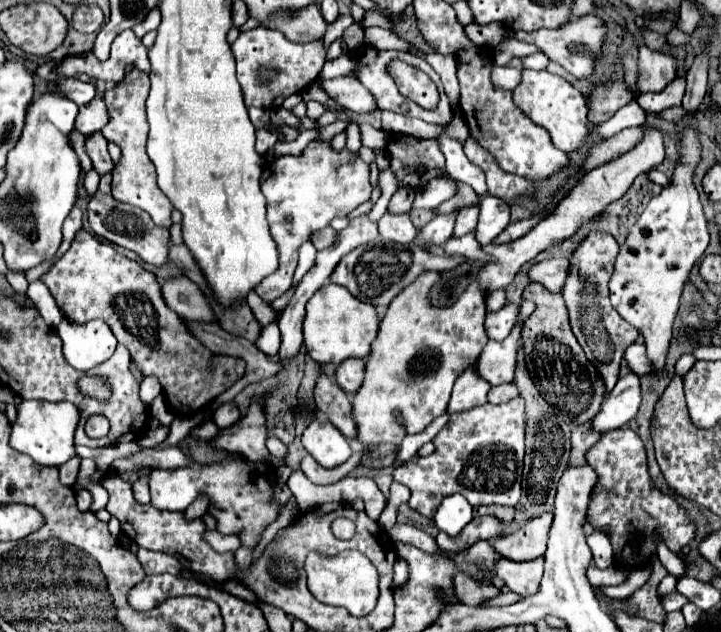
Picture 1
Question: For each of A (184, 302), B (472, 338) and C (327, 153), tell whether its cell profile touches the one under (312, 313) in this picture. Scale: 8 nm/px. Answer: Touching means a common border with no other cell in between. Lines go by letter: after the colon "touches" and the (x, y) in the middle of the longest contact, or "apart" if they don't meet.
A: apart
B: touches (372, 341)
C: apart

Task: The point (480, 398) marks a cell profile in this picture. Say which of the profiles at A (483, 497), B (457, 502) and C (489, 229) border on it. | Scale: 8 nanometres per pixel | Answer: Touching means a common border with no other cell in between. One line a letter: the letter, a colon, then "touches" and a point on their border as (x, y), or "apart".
A: touches (469, 408)
B: apart
C: apart

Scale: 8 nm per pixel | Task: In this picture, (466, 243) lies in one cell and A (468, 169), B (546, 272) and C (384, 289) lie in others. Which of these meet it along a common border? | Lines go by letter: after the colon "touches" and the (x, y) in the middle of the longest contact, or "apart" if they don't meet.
A: apart
B: apart
C: touches (455, 255)

